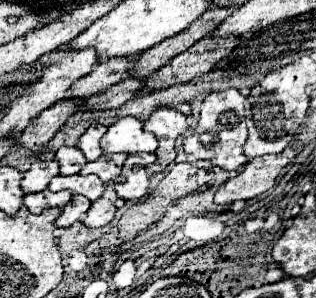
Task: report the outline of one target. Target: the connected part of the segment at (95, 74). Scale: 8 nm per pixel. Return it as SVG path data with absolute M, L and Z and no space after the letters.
M138 56L128 58L110 58L94 66L92 74L88 78L80 78L72 90L68 90L70 98L88 98L92 94L98 94L100 90L106 90L112 84L118 84L124 80L124 74L132 70L132 64L138 60Z

